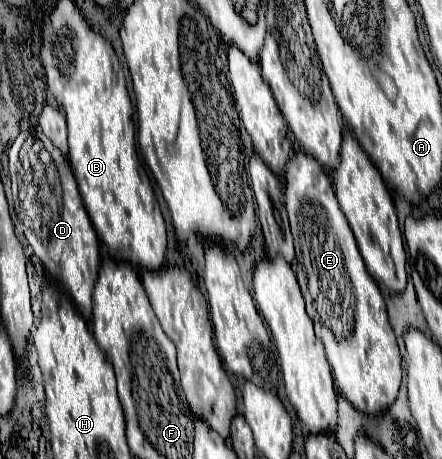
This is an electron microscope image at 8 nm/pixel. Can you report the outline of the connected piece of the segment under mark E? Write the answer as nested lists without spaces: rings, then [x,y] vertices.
[[[298,150],[292,154],[286,166],[286,210],[290,218],[290,228],[294,234],[296,246],[296,276],[306,300],[306,312],[314,322],[314,332],[322,340],[326,358],[332,368],[336,390],[358,410],[370,416],[384,412],[388,406],[394,404],[400,388],[402,368],[400,368],[400,350],[392,332],[392,326],[386,316],[386,304],[382,298],[380,288],[366,272],[366,266],[360,258],[354,234],[338,206],[334,196],[334,188],[324,174],[322,166],[312,160],[312,156]]]

